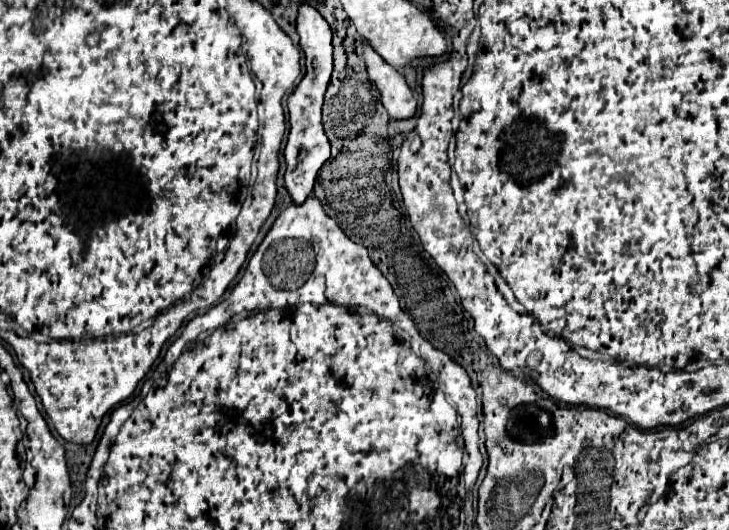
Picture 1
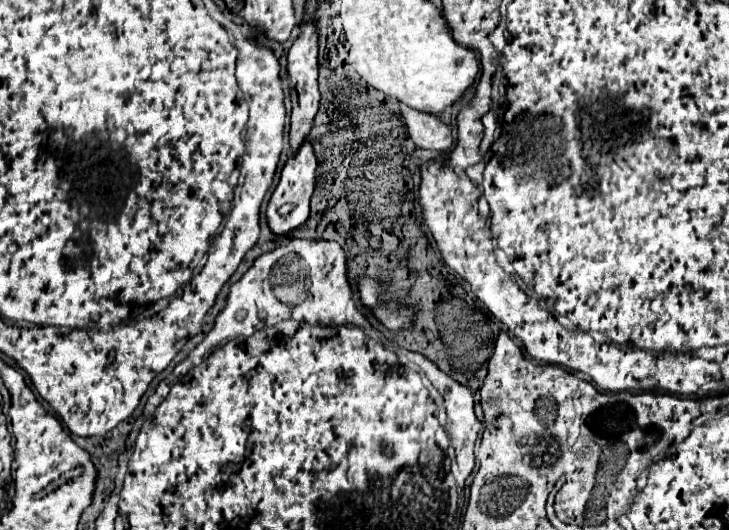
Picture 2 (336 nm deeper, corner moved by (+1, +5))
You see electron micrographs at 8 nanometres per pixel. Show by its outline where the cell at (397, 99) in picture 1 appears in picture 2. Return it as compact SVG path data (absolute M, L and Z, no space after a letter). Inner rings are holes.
M400 104L400 114L406 122L410 138L416 142L418 148L438 150L438 152L452 150L454 146L452 130L438 116L412 110L406 104Z

